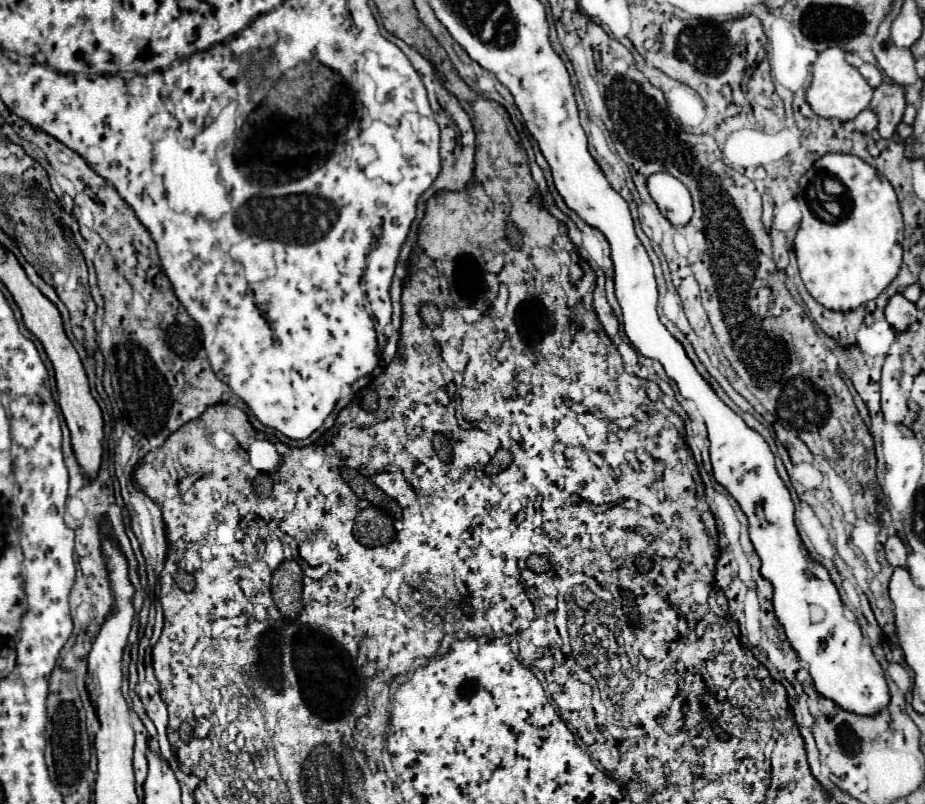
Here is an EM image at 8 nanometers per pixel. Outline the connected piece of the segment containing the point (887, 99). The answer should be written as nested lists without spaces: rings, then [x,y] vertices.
[[[881,84],[871,100],[871,108],[879,118],[879,134],[885,140],[891,140],[897,132],[897,126],[903,122],[905,98],[903,88],[897,84]]]

